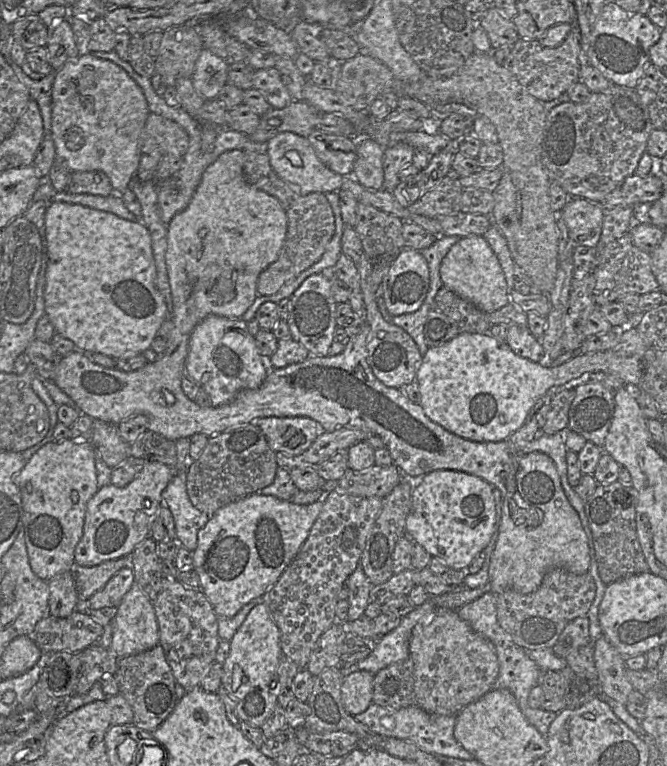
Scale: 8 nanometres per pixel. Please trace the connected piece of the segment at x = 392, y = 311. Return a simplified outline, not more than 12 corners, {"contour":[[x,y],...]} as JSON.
{"contour":[[403,248],[379,286],[390,315],[417,311],[427,260]]}

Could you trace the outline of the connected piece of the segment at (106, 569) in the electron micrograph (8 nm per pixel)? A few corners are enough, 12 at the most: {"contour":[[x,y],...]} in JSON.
{"contour":[[131,555],[72,568],[79,598],[89,599]]}

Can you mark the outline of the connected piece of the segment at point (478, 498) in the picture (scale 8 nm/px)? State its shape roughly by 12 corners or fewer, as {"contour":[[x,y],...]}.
{"contour":[[436,470],[412,490],[406,534],[453,569],[494,532],[491,484]]}

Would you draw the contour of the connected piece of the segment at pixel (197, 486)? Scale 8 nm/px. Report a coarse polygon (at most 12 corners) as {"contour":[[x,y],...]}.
{"contour":[[253,423],[209,436],[187,469],[201,512],[271,485],[276,453]]}

